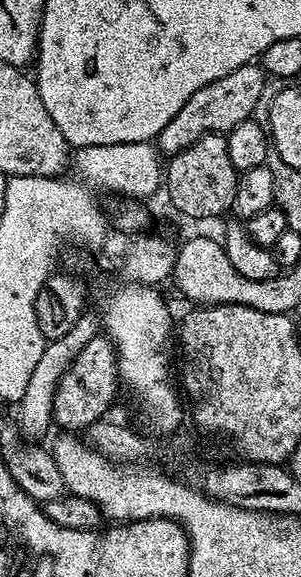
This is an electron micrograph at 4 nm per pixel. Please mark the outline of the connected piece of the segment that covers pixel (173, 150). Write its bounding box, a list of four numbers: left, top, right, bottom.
[156,62,267,157]

